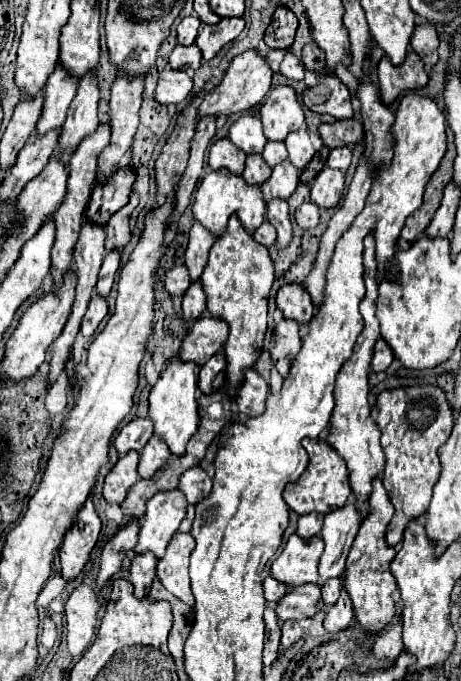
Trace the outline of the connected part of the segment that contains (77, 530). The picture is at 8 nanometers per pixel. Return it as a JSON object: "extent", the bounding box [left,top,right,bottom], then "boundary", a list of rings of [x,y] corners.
{"extent":[59,495,101,581],"boundary":[[[89,495],[83,507],[77,511],[73,525],[65,533],[65,541],[61,543],[61,549],[59,549],[61,569],[63,569],[61,575],[65,581],[81,573],[93,545],[97,543],[99,531],[101,531],[101,519],[93,507],[93,495]]]}

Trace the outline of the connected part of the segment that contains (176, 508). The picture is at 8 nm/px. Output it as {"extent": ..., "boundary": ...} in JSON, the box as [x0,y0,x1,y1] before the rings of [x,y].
{"extent":[133,489,187,559],"boundary":[[[177,489],[169,493],[159,493],[147,501],[145,521],[139,529],[139,541],[133,547],[133,553],[153,553],[157,559],[165,555],[165,549],[177,531],[179,523],[185,517],[187,501],[177,493]]]}

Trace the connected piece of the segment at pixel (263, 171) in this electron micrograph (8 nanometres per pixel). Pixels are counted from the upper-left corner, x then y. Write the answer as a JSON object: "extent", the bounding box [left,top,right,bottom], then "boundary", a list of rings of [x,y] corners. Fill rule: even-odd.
{"extent":[243,155,271,185],"boundary":[[[261,155],[247,157],[243,177],[249,185],[261,185],[269,179],[269,175],[271,175],[271,169],[269,169],[269,165],[265,165],[265,161],[261,161]]]}

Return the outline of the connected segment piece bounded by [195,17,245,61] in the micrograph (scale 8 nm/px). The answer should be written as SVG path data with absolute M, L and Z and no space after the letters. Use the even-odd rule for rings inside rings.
M241 17L239 19L221 19L217 25L201 25L195 43L201 49L203 59L205 61L213 59L221 51L221 47L225 47L227 43L231 43L239 37L243 27L245 27L245 21Z

